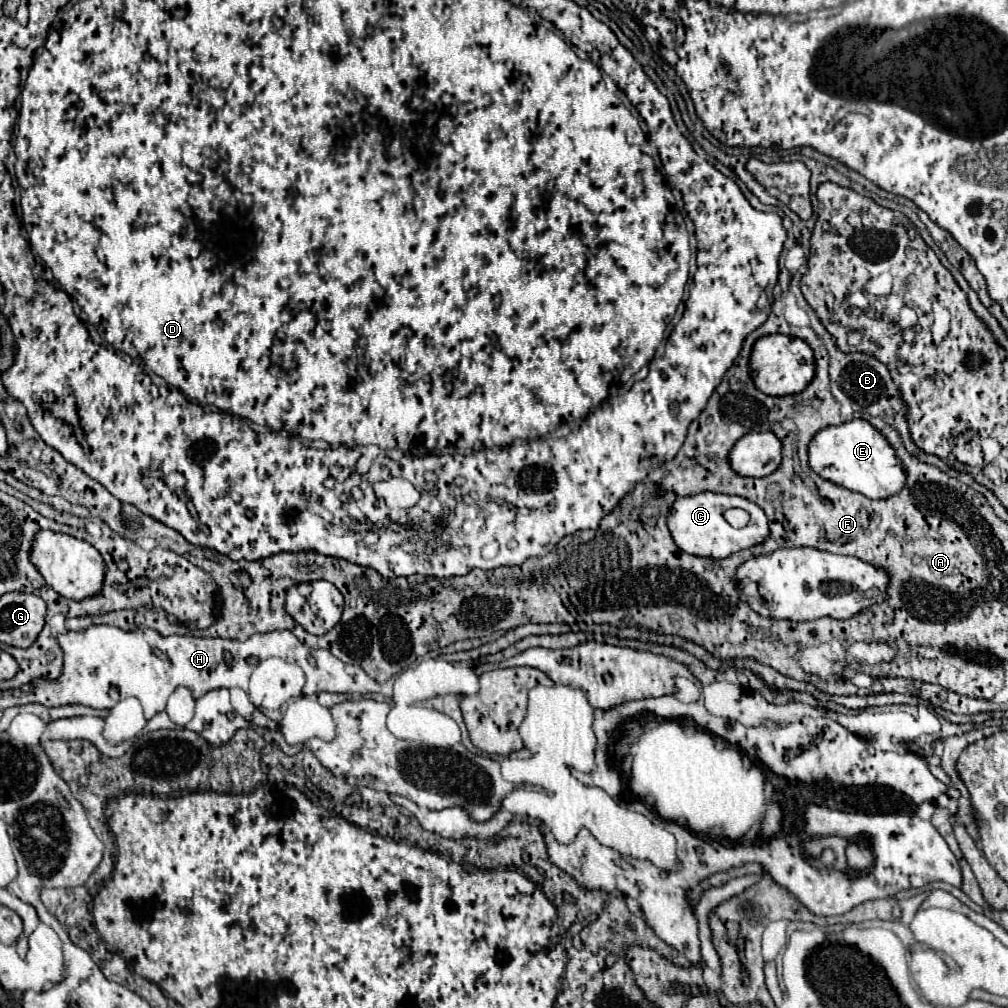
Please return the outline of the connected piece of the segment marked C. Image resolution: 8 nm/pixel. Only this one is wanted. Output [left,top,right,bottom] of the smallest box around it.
[667,492,769,558]

